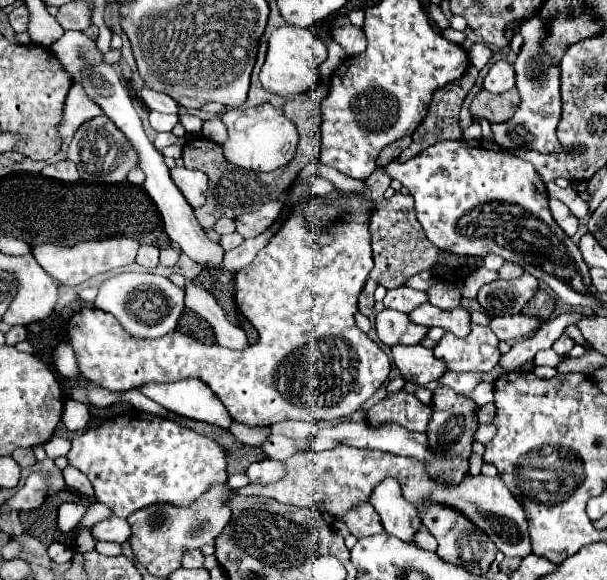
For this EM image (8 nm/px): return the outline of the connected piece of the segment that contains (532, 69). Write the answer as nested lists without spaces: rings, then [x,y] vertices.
[[[539,16],[521,24],[519,32],[525,38],[525,46],[517,54],[517,60],[513,66],[517,74],[517,90],[521,96],[521,104],[517,106],[517,112],[513,114],[511,120],[491,126],[495,134],[495,142],[505,150],[525,148],[525,150],[537,150],[540,153],[574,152],[574,149],[564,149],[555,136],[555,128],[561,116],[561,92],[559,92],[561,80],[559,80],[559,68],[553,66],[551,56],[541,46],[545,28]]]

